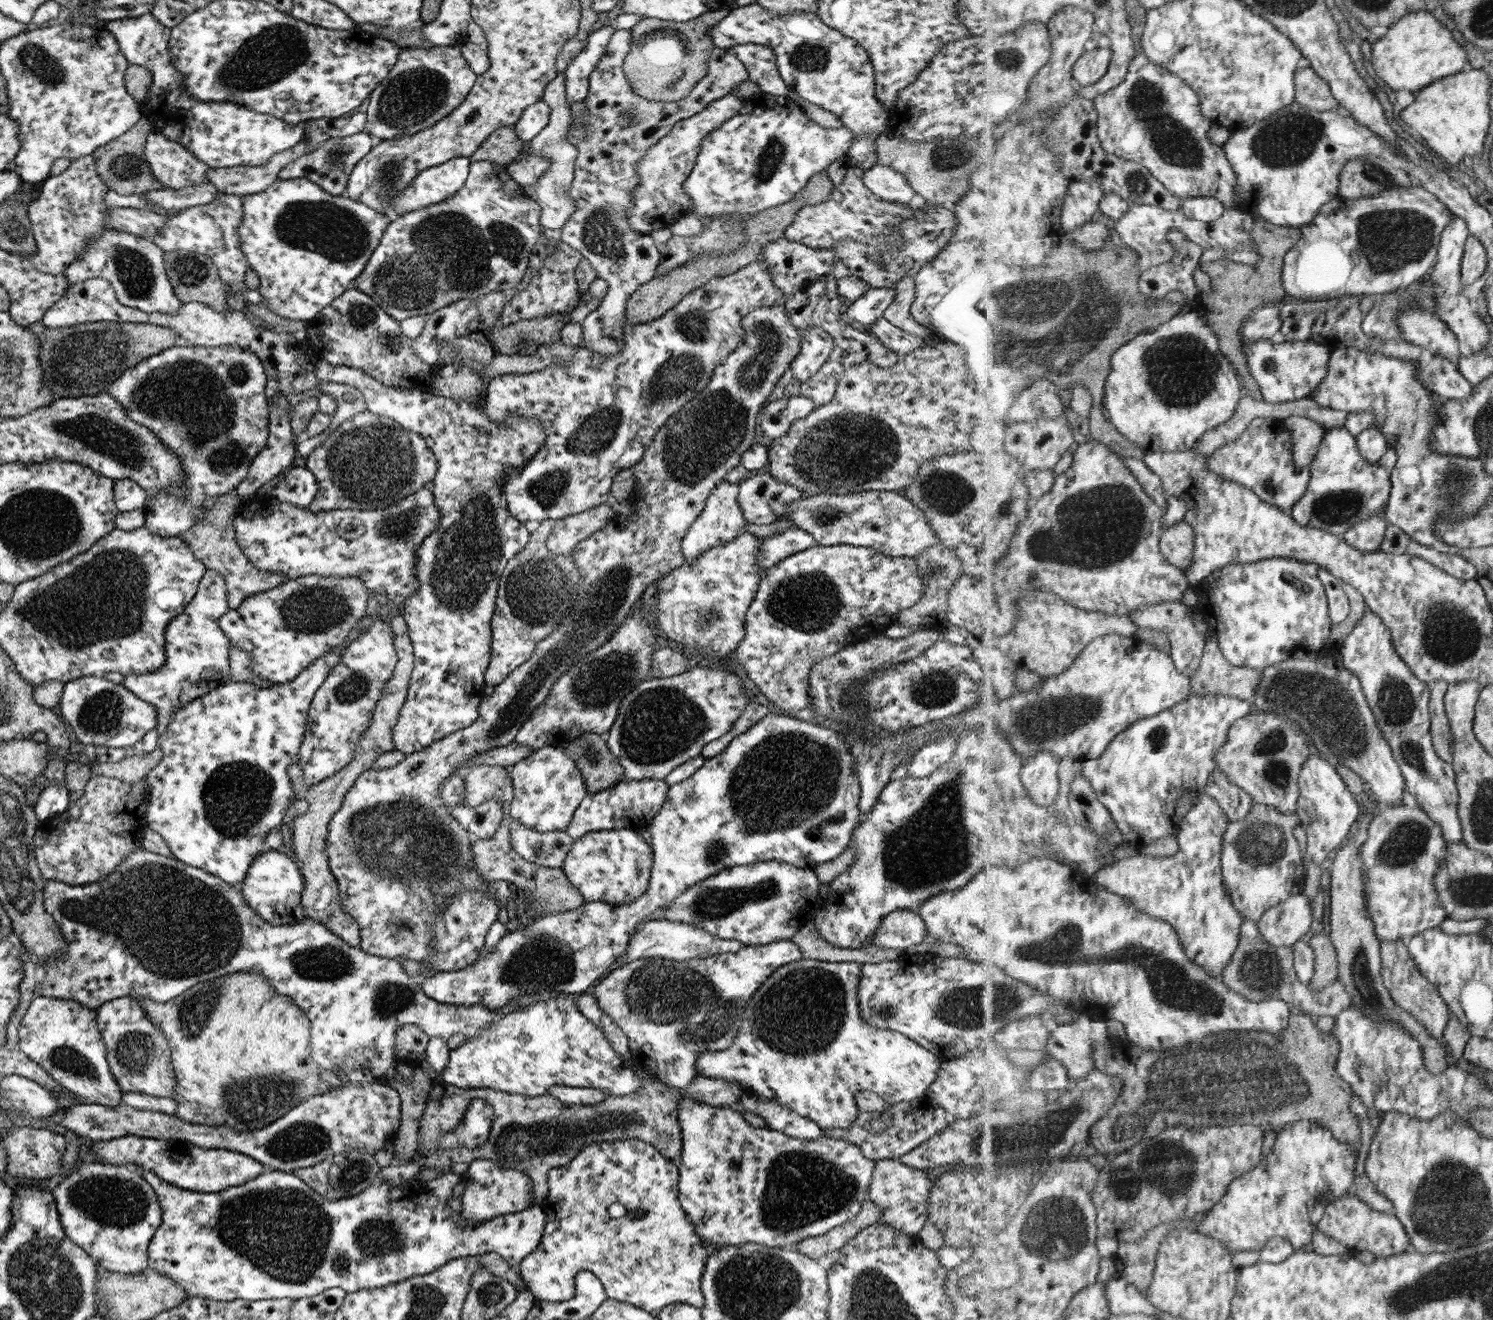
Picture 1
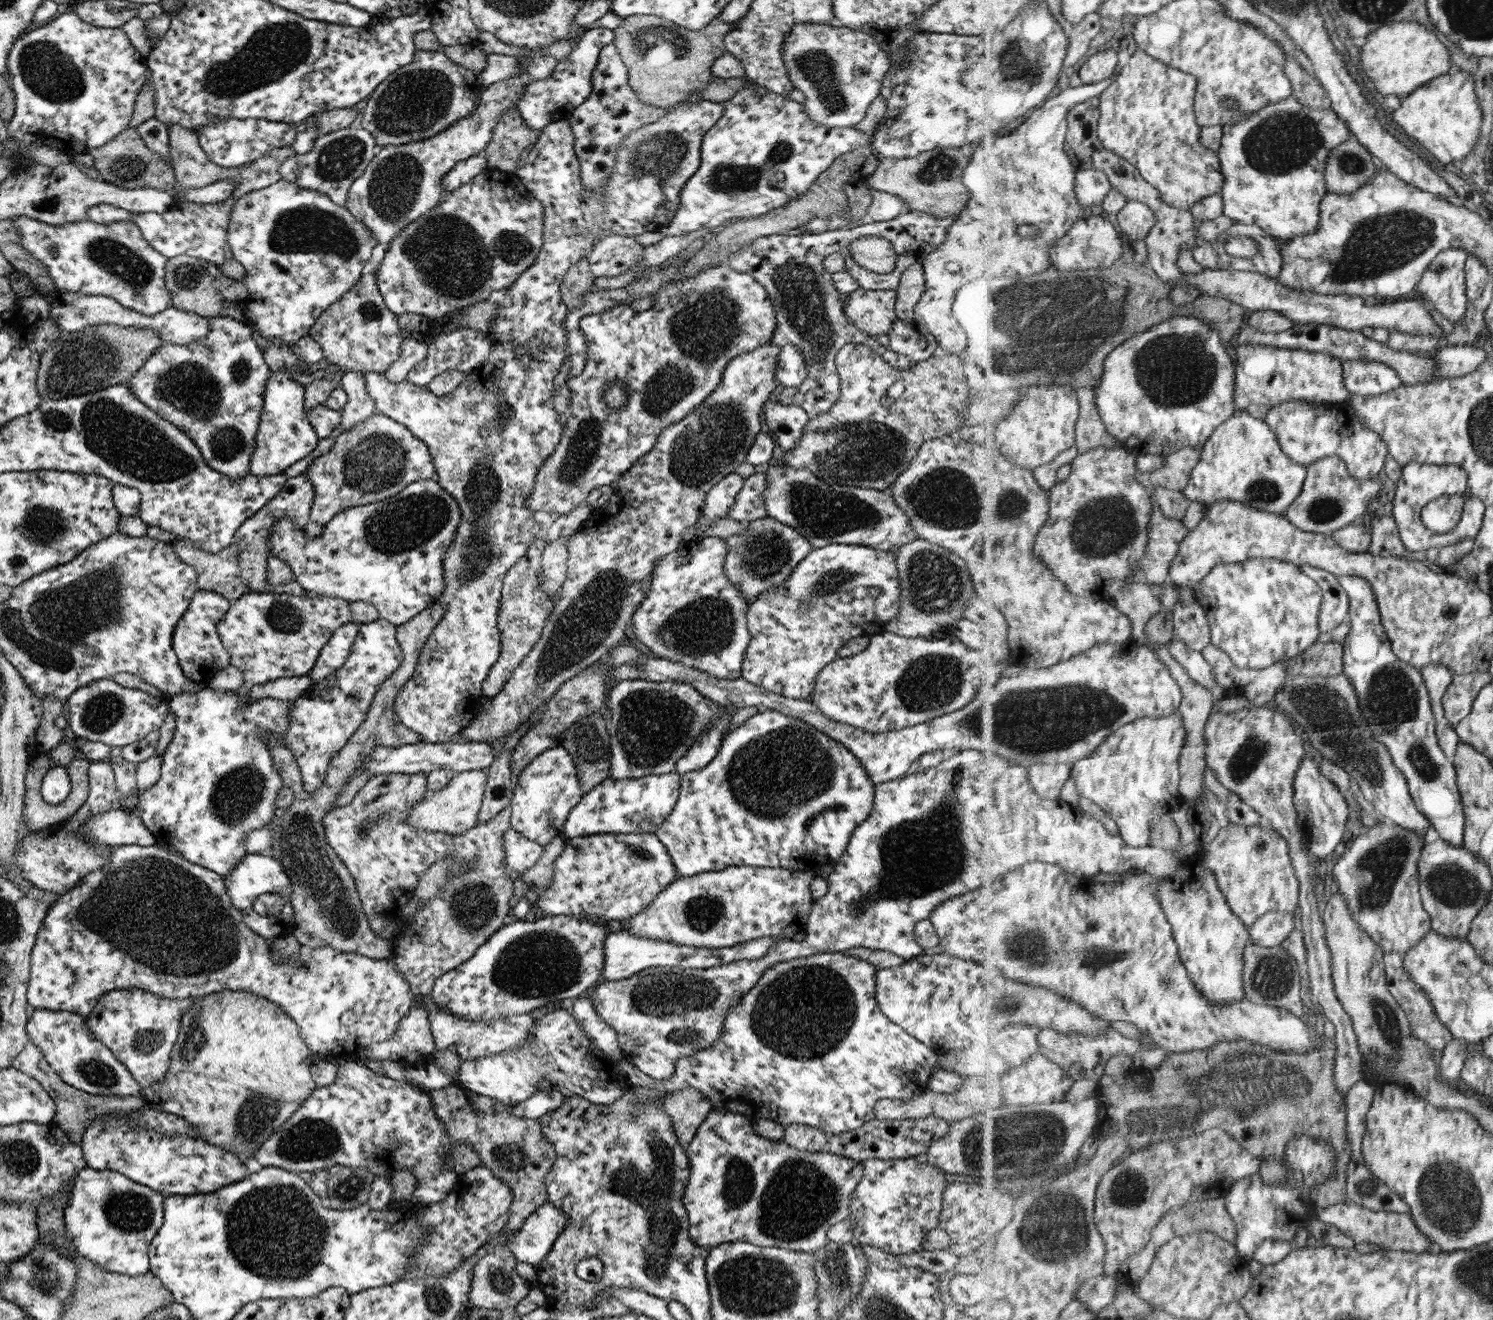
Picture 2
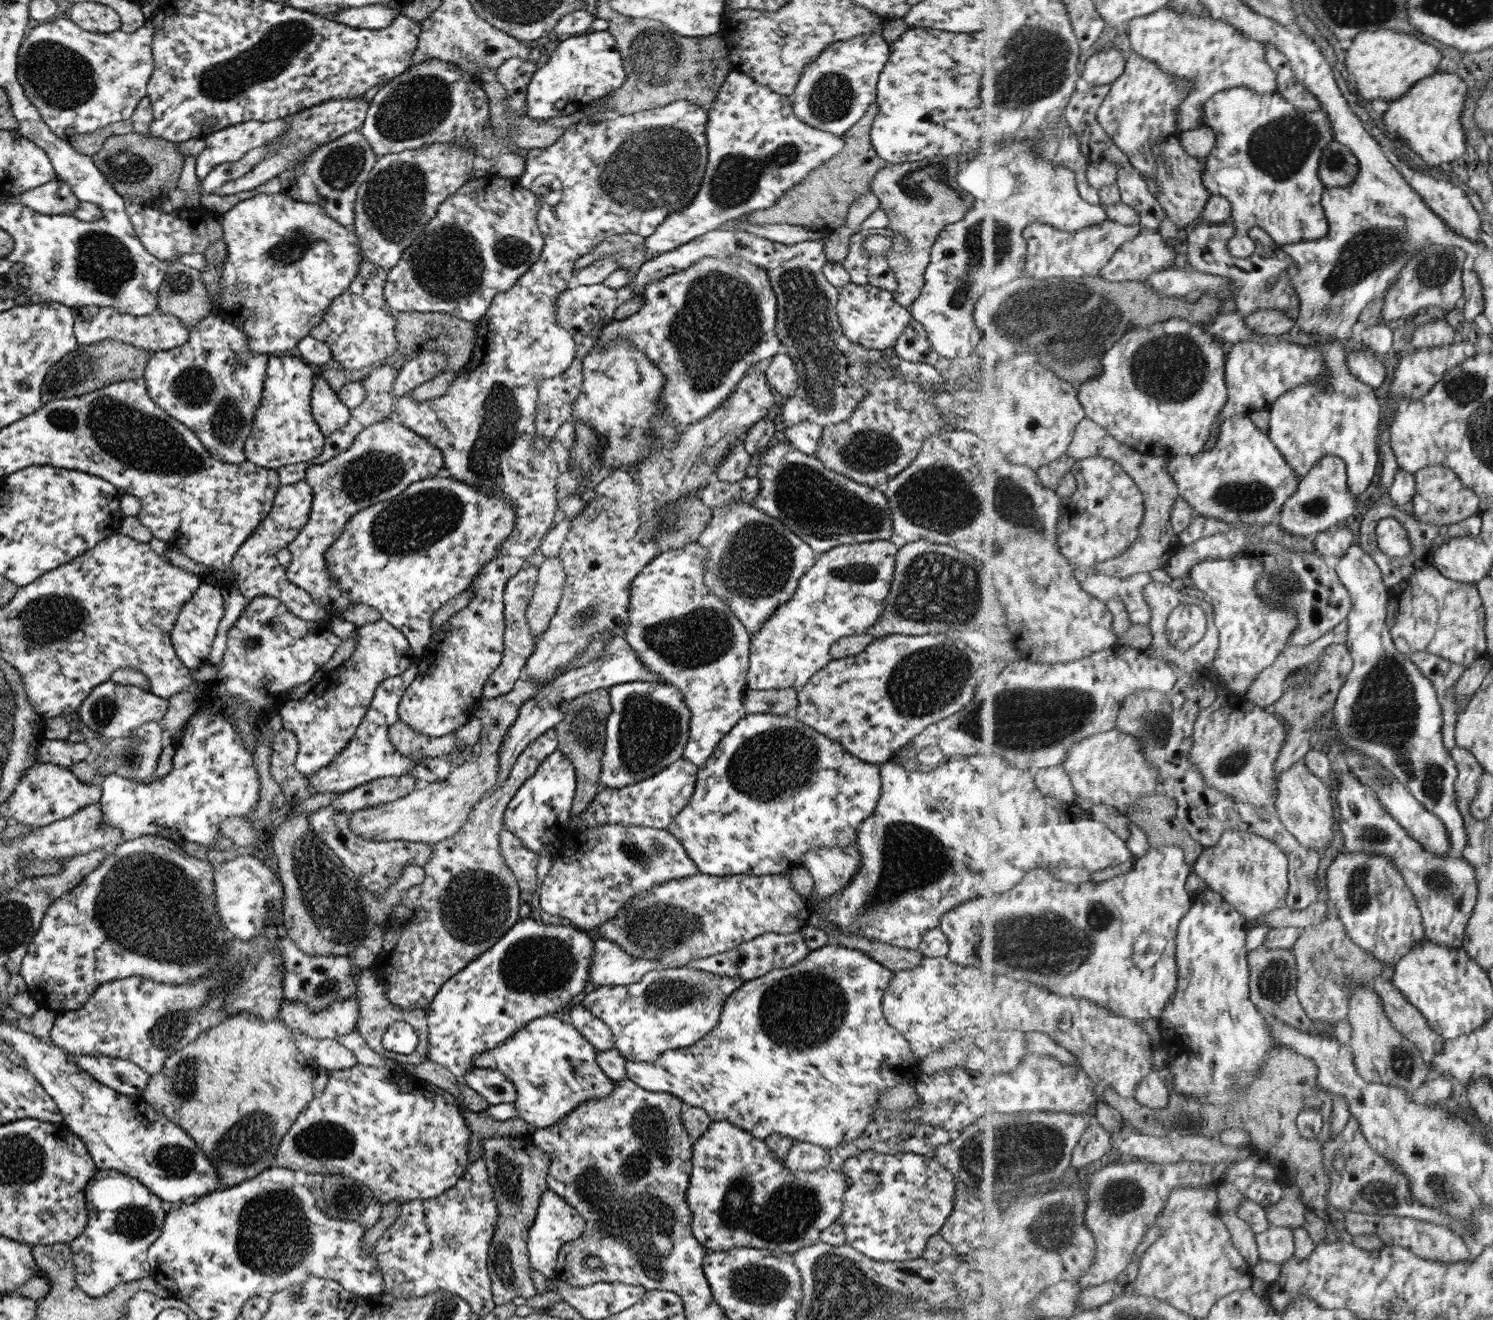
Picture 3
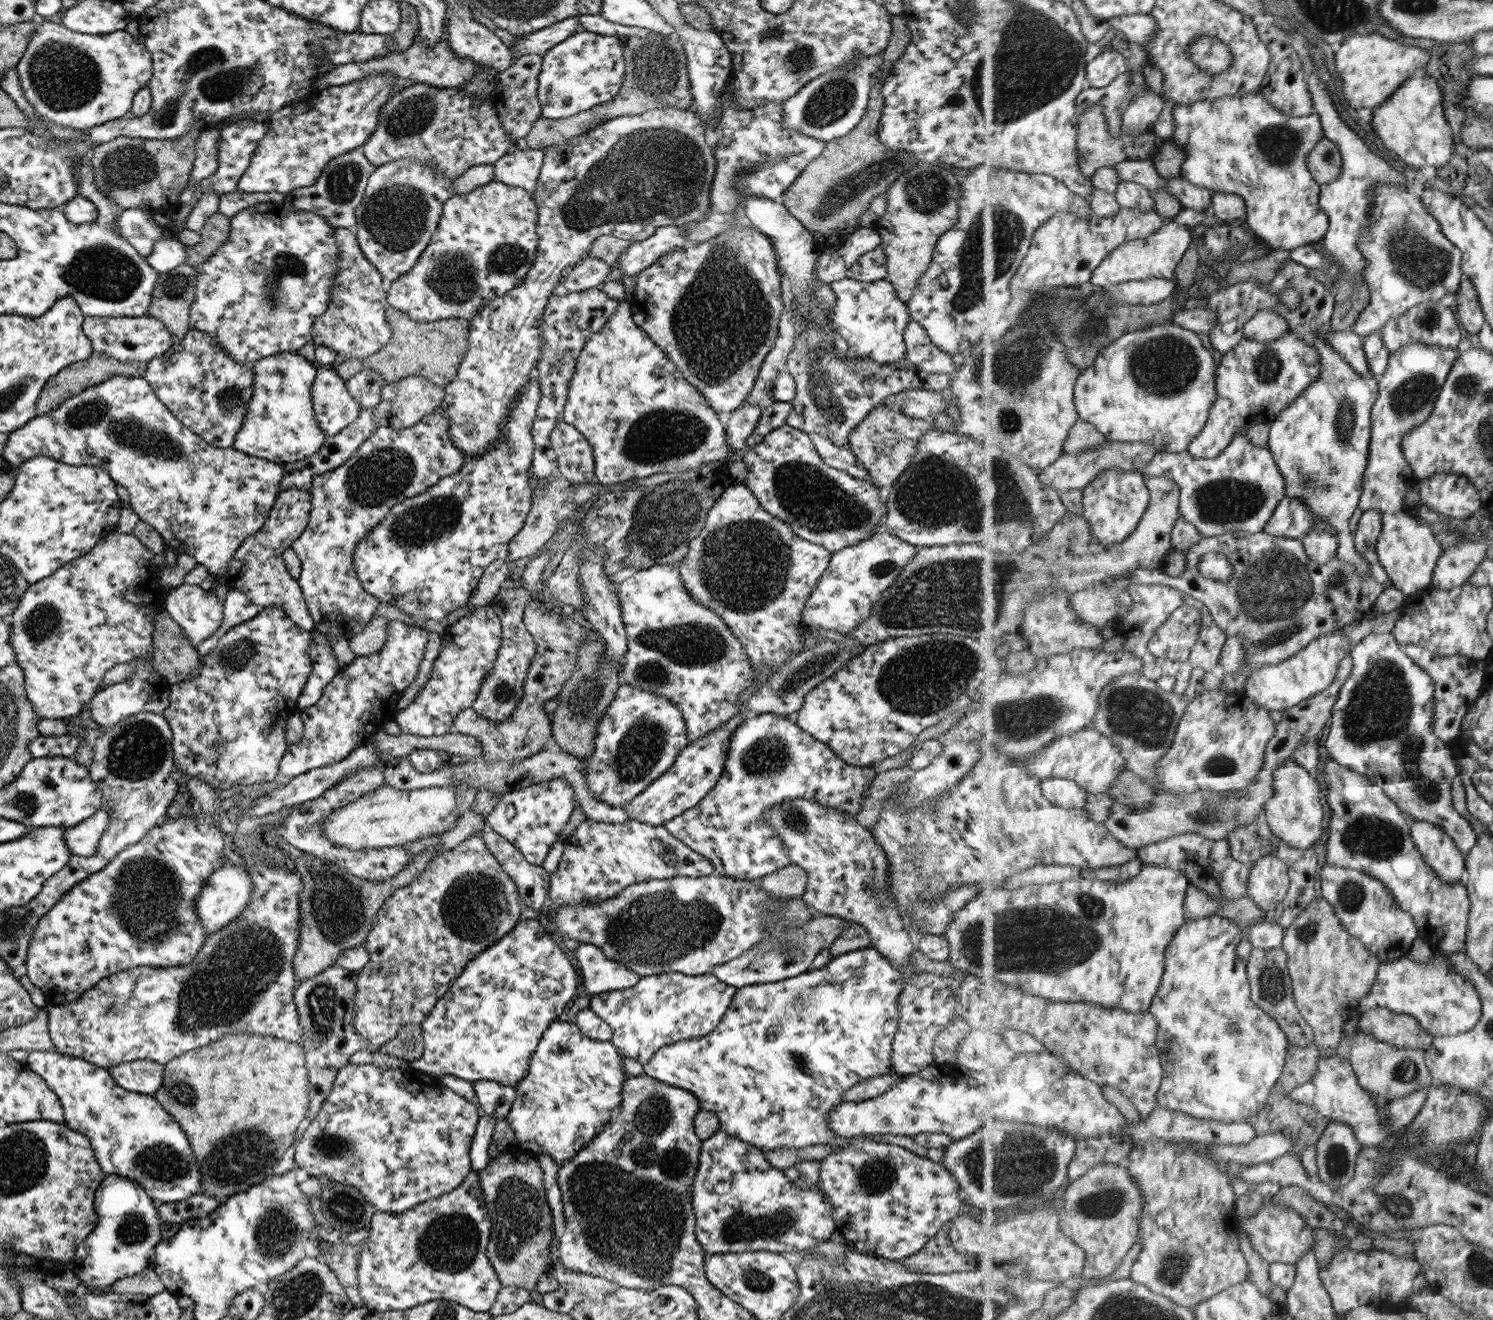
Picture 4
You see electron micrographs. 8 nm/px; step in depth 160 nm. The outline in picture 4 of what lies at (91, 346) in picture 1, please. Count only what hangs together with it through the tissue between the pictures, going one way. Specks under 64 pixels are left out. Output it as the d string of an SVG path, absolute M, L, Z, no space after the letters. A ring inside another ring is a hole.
M93 351L87 358L71 363L47 380L35 402L35 414L36 416L41 416L48 413L51 409L57 408L65 400L76 396L89 386L103 382L108 376L112 376L112 374L123 377L142 377L145 369L146 363L144 362L118 361Z

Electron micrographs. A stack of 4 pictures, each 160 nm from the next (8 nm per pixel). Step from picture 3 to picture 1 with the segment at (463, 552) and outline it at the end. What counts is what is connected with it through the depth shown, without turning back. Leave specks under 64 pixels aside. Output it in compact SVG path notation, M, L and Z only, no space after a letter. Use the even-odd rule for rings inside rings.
M430 484L399 502L381 509L329 510L312 513L308 507L279 502L256 494L241 504L232 525L235 543L245 558L260 571L279 572L286 578L315 573L329 577L355 577L371 592L385 594L400 613L404 600L418 587L414 572L414 546L422 543L439 524Z

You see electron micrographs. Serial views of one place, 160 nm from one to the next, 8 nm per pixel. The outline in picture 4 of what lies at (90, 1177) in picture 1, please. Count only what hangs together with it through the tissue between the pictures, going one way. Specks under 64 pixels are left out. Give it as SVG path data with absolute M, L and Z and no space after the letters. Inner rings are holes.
M104 1175L94 1192L93 1200L97 1223L83 1243L75 1248L71 1265L89 1292L107 1292L117 1280L135 1276L147 1268L149 1254L161 1241L157 1203L147 1196L144 1188L117 1175Z

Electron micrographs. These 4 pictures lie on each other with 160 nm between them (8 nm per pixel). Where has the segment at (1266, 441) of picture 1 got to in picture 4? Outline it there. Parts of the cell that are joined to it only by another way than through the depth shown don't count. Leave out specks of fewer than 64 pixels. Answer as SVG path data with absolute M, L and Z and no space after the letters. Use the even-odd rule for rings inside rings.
M1245 431L1217 458L1194 457L1189 451L1159 451L1143 470L1143 475L1167 476L1181 488L1180 511L1205 537L1231 531L1263 532L1276 508L1286 496L1286 480L1268 445L1253 444Z

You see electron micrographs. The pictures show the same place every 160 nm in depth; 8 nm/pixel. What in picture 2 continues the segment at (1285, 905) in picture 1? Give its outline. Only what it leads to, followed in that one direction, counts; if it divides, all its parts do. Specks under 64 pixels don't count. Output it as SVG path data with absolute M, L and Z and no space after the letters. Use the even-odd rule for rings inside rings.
M1271 911L1260 916L1251 926L1251 940L1265 948L1276 947L1291 936L1295 926L1297 926L1295 912Z

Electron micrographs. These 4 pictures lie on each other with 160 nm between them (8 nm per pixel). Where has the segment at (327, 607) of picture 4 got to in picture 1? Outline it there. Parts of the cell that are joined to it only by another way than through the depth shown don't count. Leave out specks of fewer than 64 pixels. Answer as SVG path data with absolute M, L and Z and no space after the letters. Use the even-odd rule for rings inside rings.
M365 409L344 420L324 443L319 443L306 457L304 467L317 483L317 492L307 506L316 513L335 509L381 509L395 504L426 483L430 484L436 460L418 434Z

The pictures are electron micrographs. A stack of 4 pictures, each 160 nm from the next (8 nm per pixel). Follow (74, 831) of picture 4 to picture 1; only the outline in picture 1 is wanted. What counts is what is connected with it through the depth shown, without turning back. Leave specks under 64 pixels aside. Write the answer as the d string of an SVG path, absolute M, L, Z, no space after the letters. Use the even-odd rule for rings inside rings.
M341 645L330 648L330 651L319 658L316 658L307 668L304 668L292 680L282 684L272 684L269 688L259 688L251 683L244 682L227 682L207 692L203 696L195 697L193 700L180 706L168 720L167 728L158 735L156 747L161 750L161 761L145 777L149 785L148 804L143 814L143 822L153 832L157 832L165 841L173 858L186 864L208 872L209 875L223 880L226 884L238 887L245 874L248 872L251 861L260 853L260 847L266 834L272 829L277 829L285 811L290 806L291 801L295 798L289 776L287 776L287 767L297 763L297 751L303 735L306 731L307 709L309 708L312 696L317 687L325 680L331 667L339 662L343 647Z

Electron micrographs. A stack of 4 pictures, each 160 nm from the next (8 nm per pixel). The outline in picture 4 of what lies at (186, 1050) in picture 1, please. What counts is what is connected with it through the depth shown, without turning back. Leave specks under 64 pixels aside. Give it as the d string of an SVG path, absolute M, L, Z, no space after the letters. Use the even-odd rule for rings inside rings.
M243 1031L222 1036L215 1042L185 1051L182 1055L176 1056L164 1064L161 1086L156 1090L156 1093L152 1094L152 1097L158 1101L163 1110L183 1129L187 1137L200 1172L200 1189L198 1194L209 1195L223 1202L228 1196L243 1192L246 1188L261 1182L272 1174L274 1166L278 1164L284 1152L293 1146L295 1131L298 1124L306 1115L309 1100L307 1079L308 1074L301 1044Z

